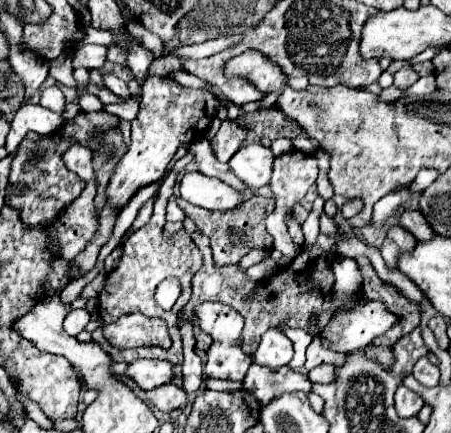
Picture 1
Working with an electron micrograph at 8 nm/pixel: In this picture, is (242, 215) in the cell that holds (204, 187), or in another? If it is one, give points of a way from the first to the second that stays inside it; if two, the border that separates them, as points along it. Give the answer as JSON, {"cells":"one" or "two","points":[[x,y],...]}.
{"cells":"two","points":[[180,196],[184,201],[204,209],[209,209],[210,211],[233,209],[240,205],[242,201],[245,201]]}

